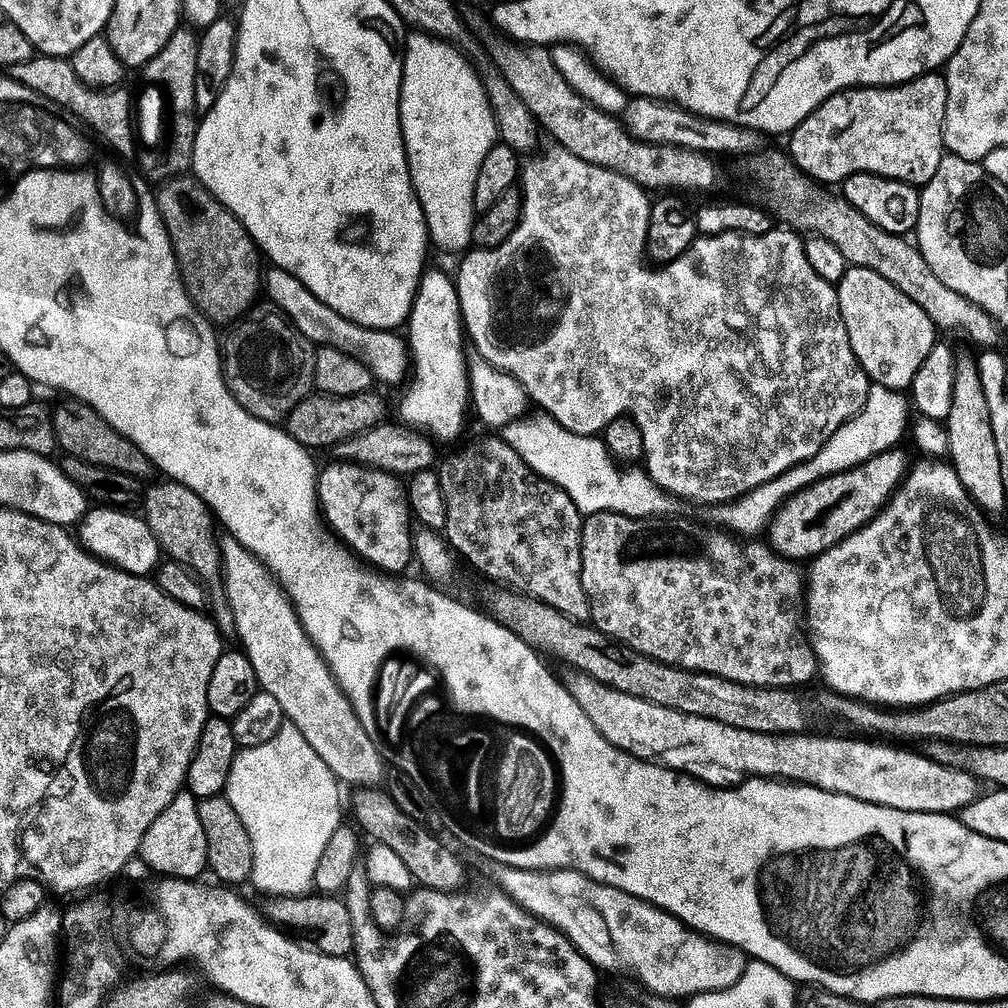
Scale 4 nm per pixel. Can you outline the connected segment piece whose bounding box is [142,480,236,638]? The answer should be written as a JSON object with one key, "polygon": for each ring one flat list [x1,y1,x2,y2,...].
{"polygon":[[162,480,162,483,155,484,149,485,150,488,147,487,142,496,142,515,150,526,151,533,159,542,161,551,171,561,186,565,207,587,216,588,216,592,213,591,210,596,211,607,214,606,212,619,223,637,235,637,236,623,233,610,228,605,223,589,220,589,223,564,220,558,218,536,214,534,216,522,212,513,188,487,169,480]]}

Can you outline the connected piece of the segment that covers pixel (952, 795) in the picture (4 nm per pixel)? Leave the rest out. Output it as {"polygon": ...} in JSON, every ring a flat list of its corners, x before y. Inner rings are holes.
{"polygon":[[583,674,573,677,572,697,586,710,586,718,594,722,606,742,647,764,661,764,711,788,735,788,749,778,778,780,808,784,890,810,930,814,959,813,982,795,981,781,970,773,939,765,919,751,891,748,893,745,888,742,871,744,873,741,868,738,839,740,836,736,813,734,754,733,622,694]]}

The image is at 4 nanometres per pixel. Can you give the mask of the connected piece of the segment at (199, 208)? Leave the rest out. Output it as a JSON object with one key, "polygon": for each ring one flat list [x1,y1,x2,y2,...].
{"polygon":[[195,178,167,181,159,189,158,203,176,251,180,278,193,304,216,326,231,326,253,311,255,300,262,296,262,253,240,219,223,208]]}

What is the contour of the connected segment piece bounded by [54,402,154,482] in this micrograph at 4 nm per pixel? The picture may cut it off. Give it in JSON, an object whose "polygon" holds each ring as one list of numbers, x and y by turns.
{"polygon":[[72,402,69,408,64,408,55,415,54,423,56,426,56,439,58,448,64,456,73,456,87,464,93,464,99,468,110,468,113,472,121,472,130,478,141,482,148,482,153,479,154,469,152,463,122,434,118,434,106,422,106,418,98,415,90,417,90,409,87,404]]}

